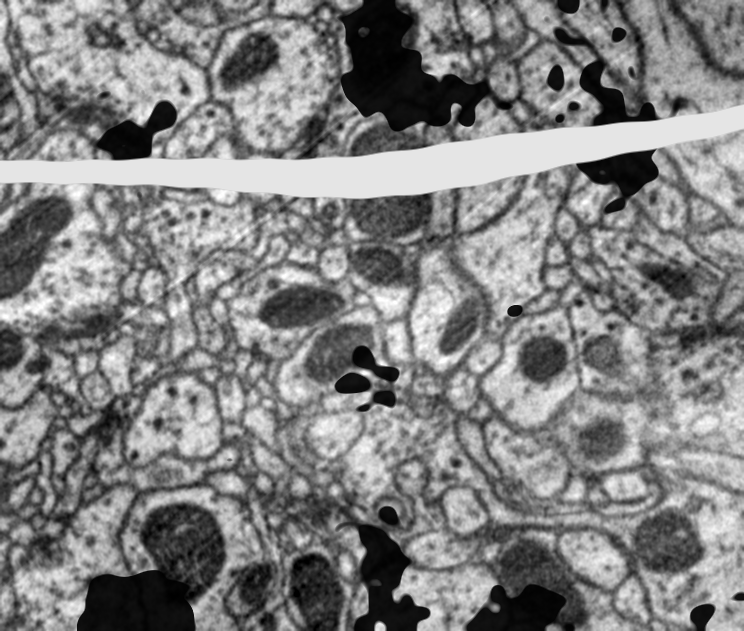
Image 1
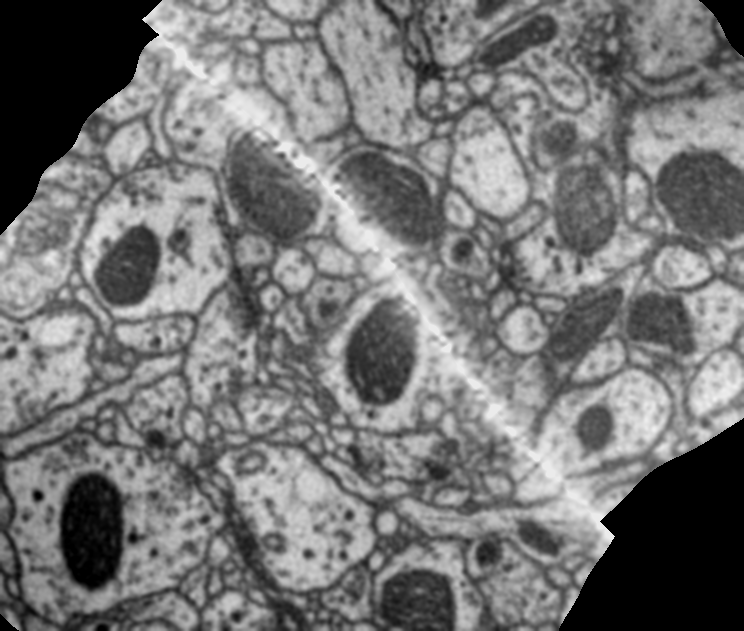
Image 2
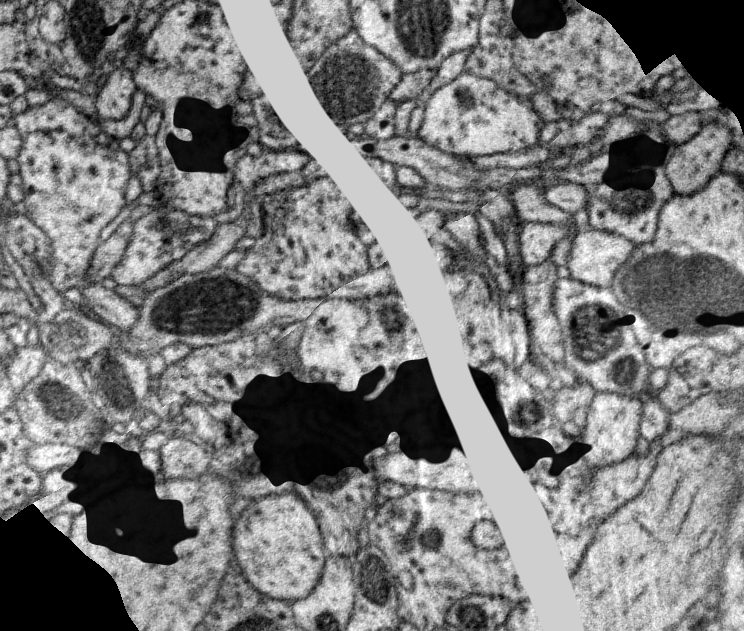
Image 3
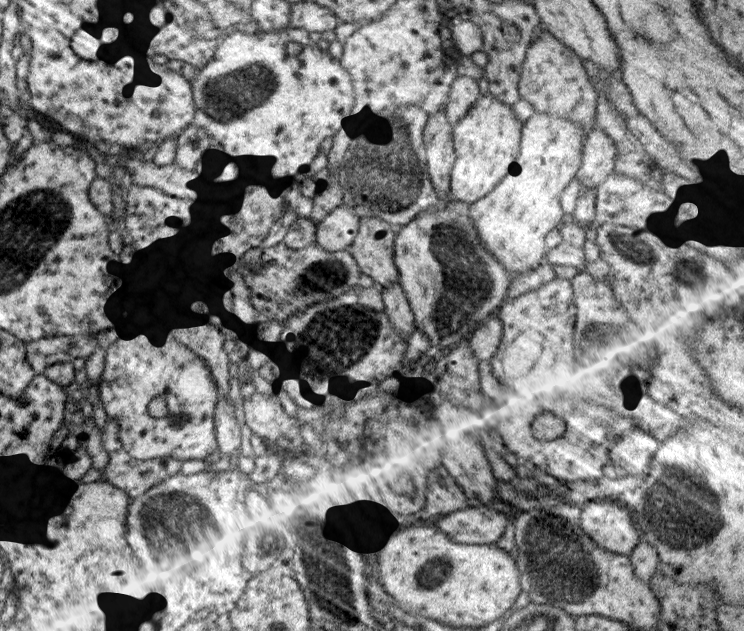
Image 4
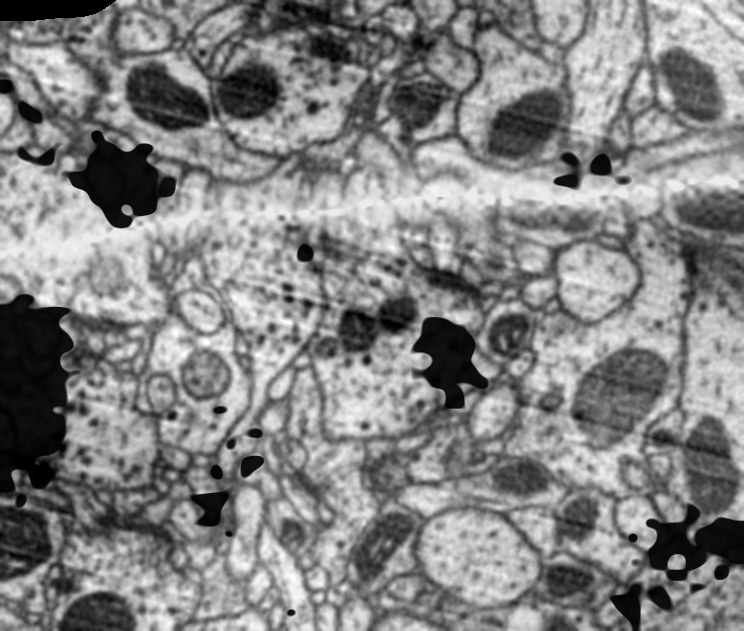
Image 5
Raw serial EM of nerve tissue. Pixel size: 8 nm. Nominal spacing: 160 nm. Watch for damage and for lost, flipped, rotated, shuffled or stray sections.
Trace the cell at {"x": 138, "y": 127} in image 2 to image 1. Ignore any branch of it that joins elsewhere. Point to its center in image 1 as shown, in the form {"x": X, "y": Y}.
{"x": 292, "y": 1}

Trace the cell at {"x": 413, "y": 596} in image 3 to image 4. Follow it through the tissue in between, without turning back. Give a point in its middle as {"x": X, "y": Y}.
{"x": 579, "y": 456}

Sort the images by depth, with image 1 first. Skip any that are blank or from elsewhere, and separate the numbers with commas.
1, 4, 2, 5, 3

